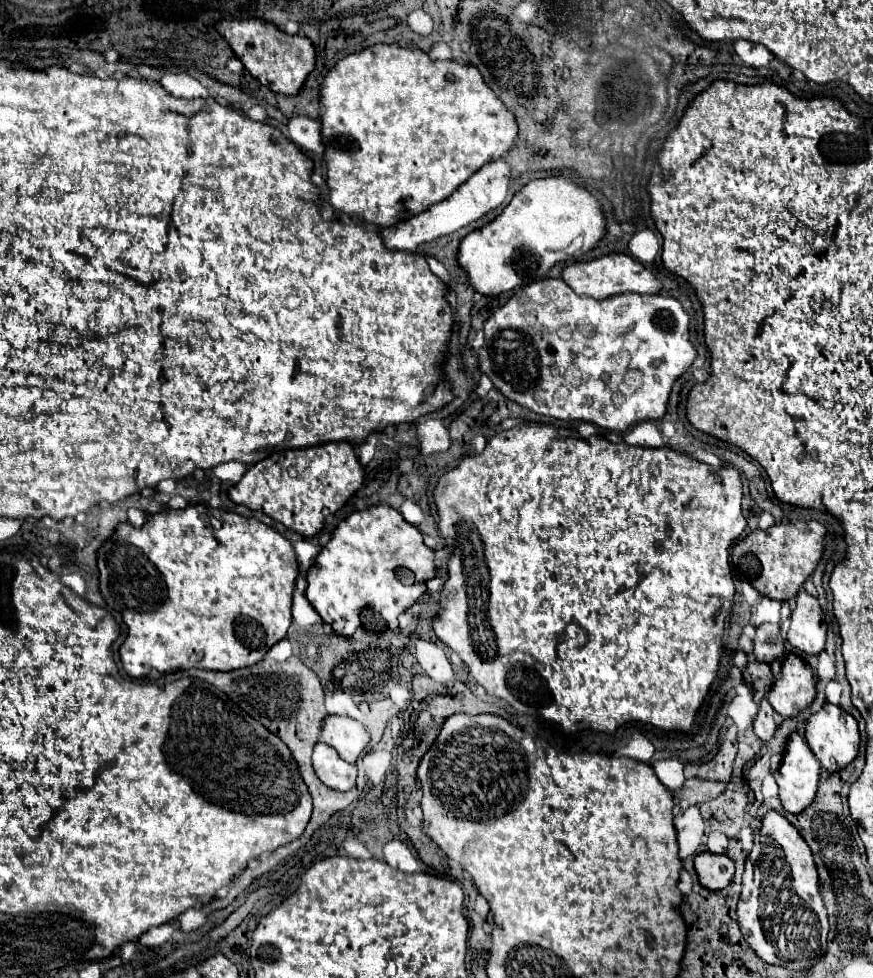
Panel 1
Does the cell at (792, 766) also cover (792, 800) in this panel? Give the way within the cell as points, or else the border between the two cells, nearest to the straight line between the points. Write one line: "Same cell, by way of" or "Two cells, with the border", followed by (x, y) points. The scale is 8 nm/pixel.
Same cell, by way of (788, 783)

